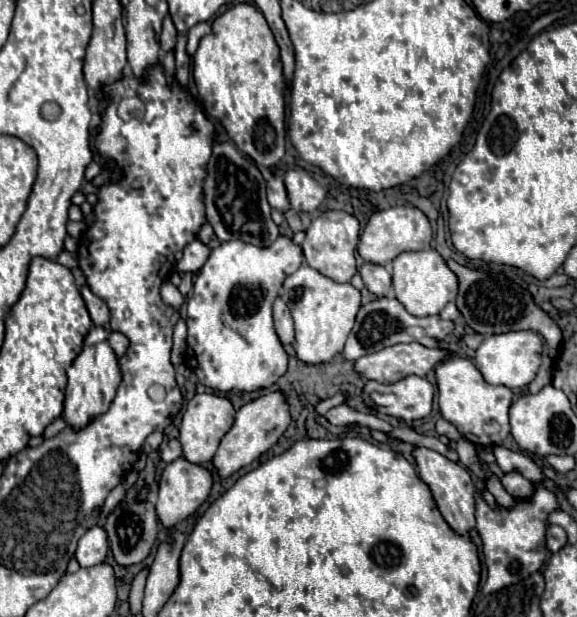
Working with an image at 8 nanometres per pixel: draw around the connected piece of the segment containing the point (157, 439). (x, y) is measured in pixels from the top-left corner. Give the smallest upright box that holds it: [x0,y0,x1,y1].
[142,432,163,454]

